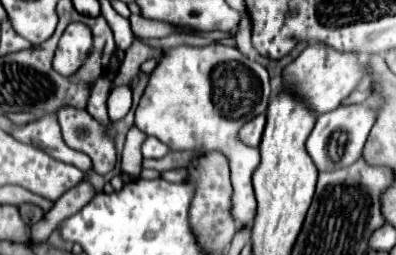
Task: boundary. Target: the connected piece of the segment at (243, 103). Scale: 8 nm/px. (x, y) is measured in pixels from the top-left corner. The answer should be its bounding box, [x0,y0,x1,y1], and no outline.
[136,45,270,225]

